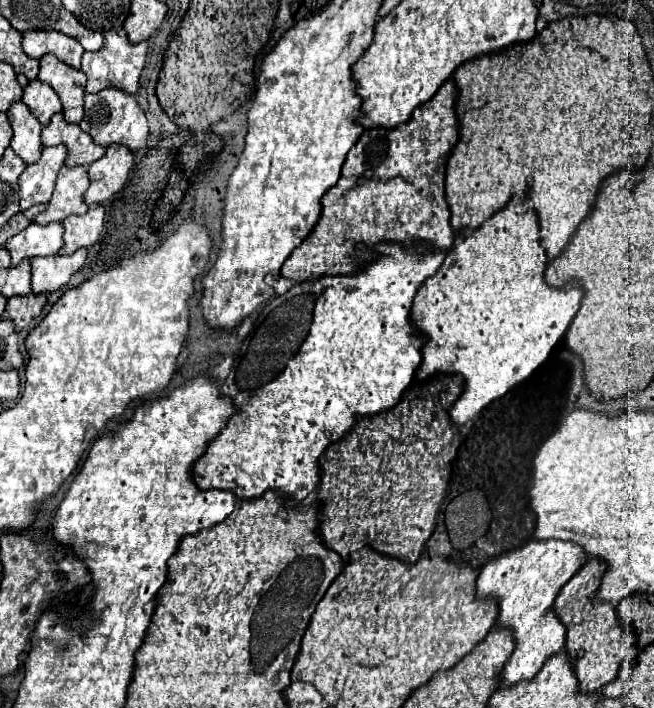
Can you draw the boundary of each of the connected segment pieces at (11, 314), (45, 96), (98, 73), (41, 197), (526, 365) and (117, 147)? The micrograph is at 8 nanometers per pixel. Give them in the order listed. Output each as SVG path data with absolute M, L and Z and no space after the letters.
M27 294L27 296L11 296L7 300L7 308L5 308L5 318L11 318L15 322L15 330L21 332L23 328L27 328L41 312L43 306L47 302L47 296L39 296L39 294Z
M23 74L17 76L21 88L23 88L23 98L21 102L27 104L29 112L43 124L47 126L51 116L55 112L61 112L61 102L55 90L49 84L43 84L41 80L27 80Z
M123 28L109 30L105 34L101 50L83 54L81 70L87 74L87 92L101 92L103 88L115 86L115 88L123 88L129 94L135 94L139 88L141 70L145 66L145 56L147 56L147 42L131 44L127 38L127 32Z
M53 146L43 148L41 158L35 164L29 164L19 176L19 200L21 210L27 210L33 204L47 204L51 200L55 178L65 164L67 148Z
M519 194L513 204L505 206L477 230L457 240L447 252L441 268L427 278L415 294L411 322L425 340L421 348L423 360L421 368L415 372L415 380L425 380L427 376L437 376L439 372L461 374L465 378L463 392L449 412L451 422L457 428L465 426L493 400L505 396L511 388L527 380L527 376L531 376L531 372L545 360L549 350L547 346L553 344L553 338L561 338L573 322L583 290L575 284L559 290L547 286L543 280L545 266L547 258L541 248L537 214L531 206L527 206L525 196Z
M111 144L107 154L89 166L91 186L85 192L85 202L99 204L117 194L125 186L133 164L135 156L131 150L123 148L121 144Z

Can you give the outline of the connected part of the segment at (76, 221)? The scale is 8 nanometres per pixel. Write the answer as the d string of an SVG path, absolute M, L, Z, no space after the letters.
M91 206L85 214L65 218L63 222L65 246L61 248L61 254L73 254L79 248L93 246L99 240L103 222L105 222L103 206Z

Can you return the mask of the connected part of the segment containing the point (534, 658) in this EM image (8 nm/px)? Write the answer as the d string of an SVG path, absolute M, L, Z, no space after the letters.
M529 540L525 546L515 548L481 568L477 578L477 598L495 598L499 606L497 628L511 630L515 650L505 662L499 682L501 686L513 686L533 676L543 664L565 646L565 626L553 612L553 602L559 590L585 562L583 550L573 542L563 540Z

